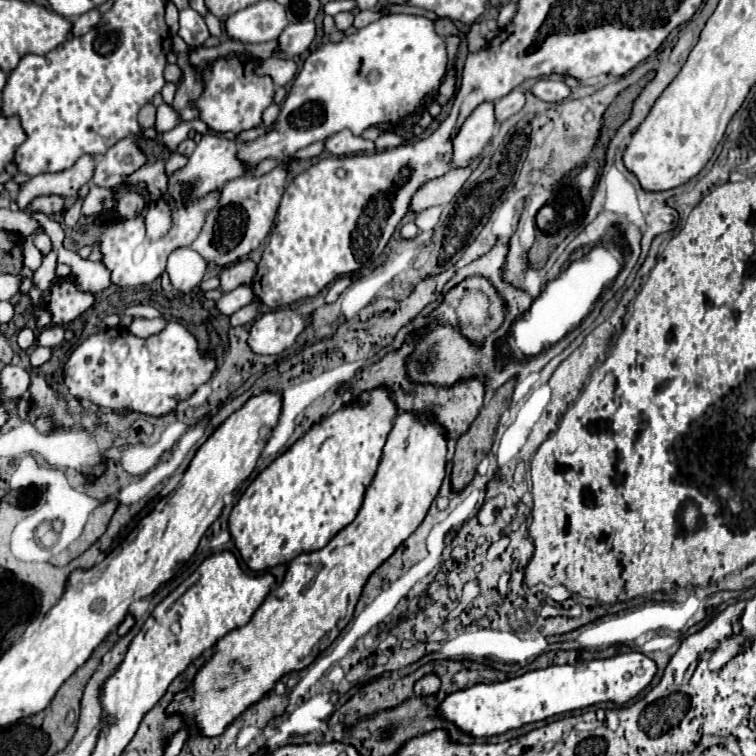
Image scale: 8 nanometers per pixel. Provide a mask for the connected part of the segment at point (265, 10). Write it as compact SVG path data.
M276 1L254 3L224 21L226 35L240 43L264 43L280 37L288 25L284 7Z

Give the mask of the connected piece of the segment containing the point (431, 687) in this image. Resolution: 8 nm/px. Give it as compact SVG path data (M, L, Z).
M426 675L426 677L422 677L416 685L414 685L414 693L418 695L418 697L422 697L422 695L434 695L436 691L440 689L440 679L436 677L436 675Z

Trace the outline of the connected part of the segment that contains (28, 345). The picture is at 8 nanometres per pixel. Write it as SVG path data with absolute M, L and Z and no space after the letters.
M24 327L24 329L18 333L18 345L20 345L22 349L32 349L34 343L36 343L36 337L34 337L32 329L30 329L30 327Z

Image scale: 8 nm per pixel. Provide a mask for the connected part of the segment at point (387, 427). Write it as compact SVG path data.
M378 385L370 391L362 391L350 403L344 403L336 413L324 415L314 423L292 447L278 455L242 493L238 503L230 513L230 533L244 559L252 571L264 571L268 567L290 563L294 557L310 551L318 551L328 545L328 541L354 521L364 493L374 479L378 469L382 447L392 431L392 419L398 407L392 401L388 387Z

